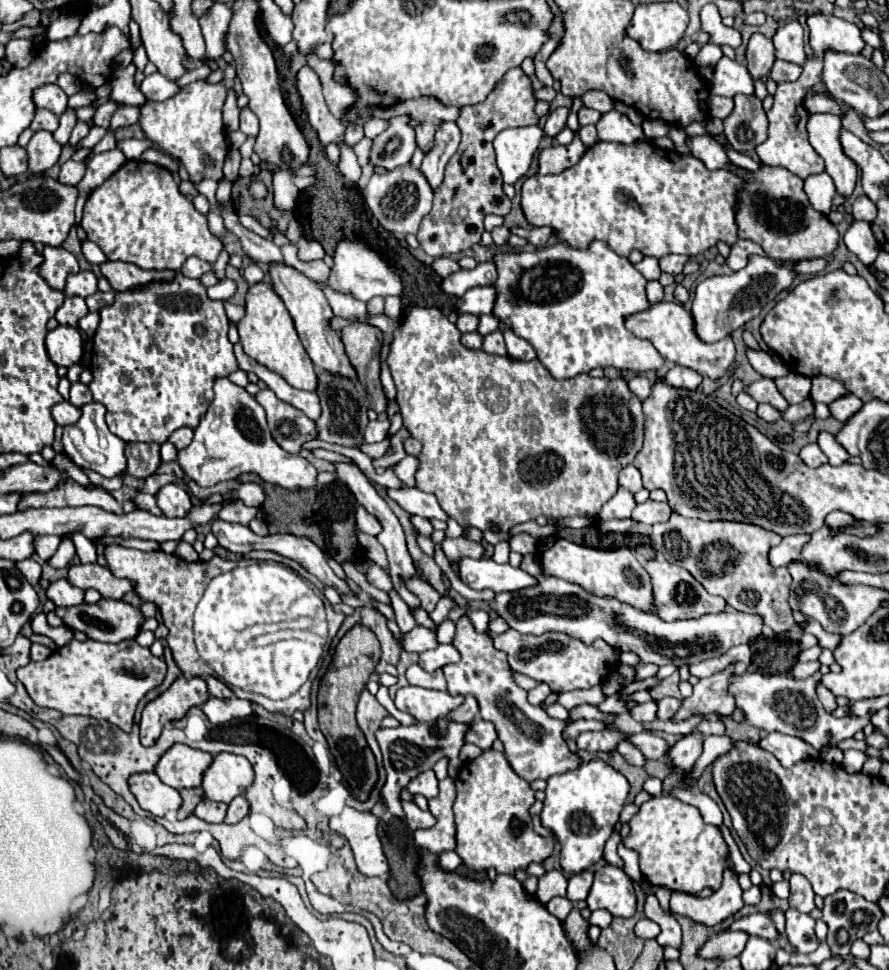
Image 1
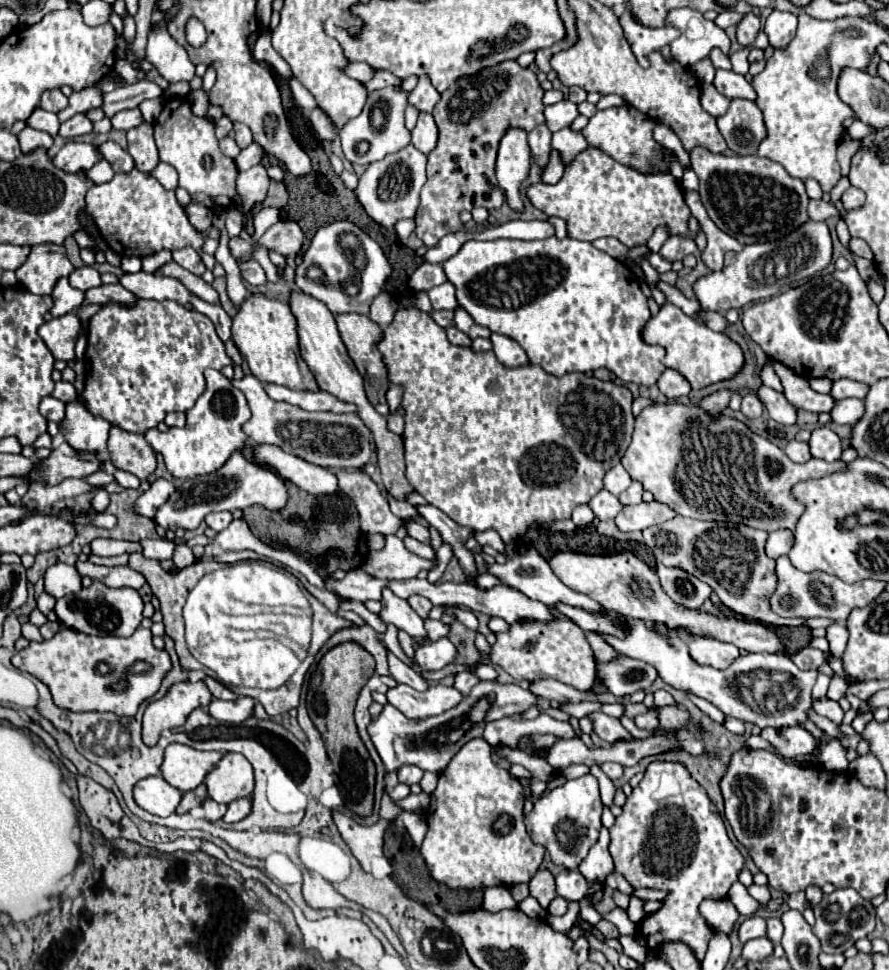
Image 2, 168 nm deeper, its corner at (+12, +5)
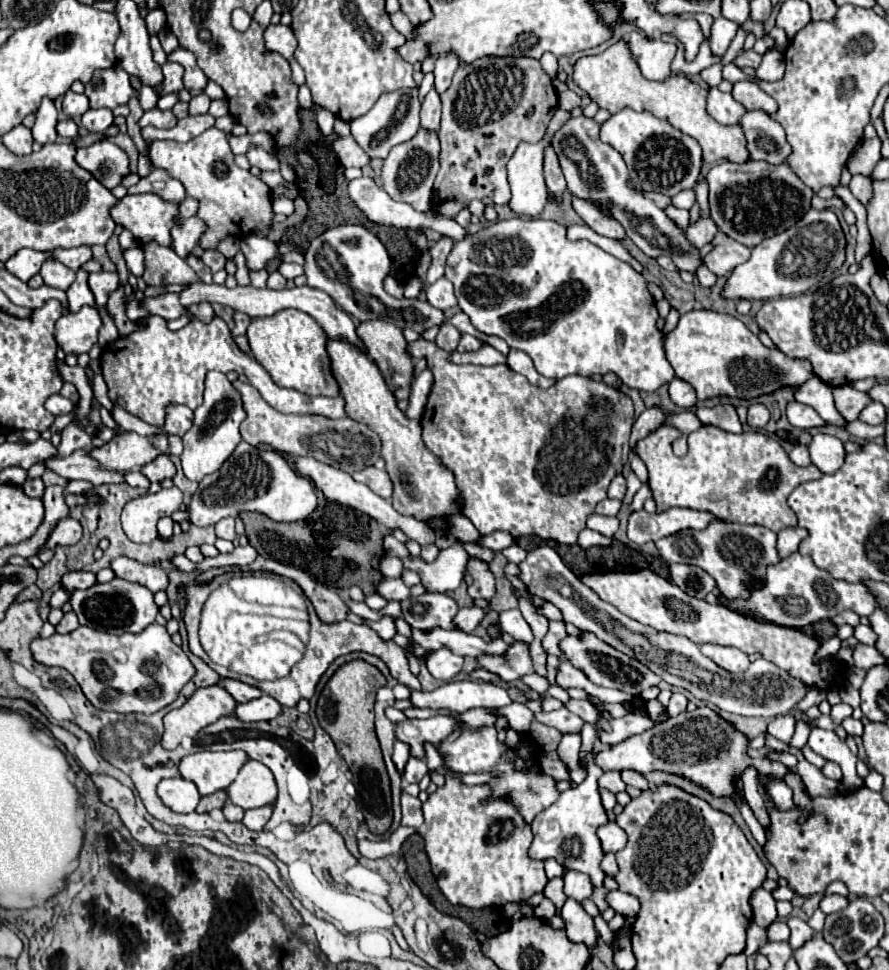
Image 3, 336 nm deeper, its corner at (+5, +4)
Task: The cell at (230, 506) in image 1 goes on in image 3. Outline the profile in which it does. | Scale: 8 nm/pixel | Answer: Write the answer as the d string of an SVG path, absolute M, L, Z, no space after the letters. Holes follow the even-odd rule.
M223 518L215 524L215 532L219 538L225 538L225 540L235 540L235 522L233 518Z

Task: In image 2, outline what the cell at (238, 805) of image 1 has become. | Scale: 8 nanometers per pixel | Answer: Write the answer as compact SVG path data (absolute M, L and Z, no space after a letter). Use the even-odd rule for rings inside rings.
M240 799L240 801L232 801L228 805L228 811L224 815L224 821L226 823L236 823L236 821L242 821L244 817L248 817L252 811L252 801L250 799Z

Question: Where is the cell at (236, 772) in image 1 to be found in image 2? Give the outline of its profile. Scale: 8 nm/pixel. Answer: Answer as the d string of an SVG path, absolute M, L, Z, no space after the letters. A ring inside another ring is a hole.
M226 753L206 777L208 797L216 803L232 803L242 797L250 797L254 791L254 769L250 761L240 753Z

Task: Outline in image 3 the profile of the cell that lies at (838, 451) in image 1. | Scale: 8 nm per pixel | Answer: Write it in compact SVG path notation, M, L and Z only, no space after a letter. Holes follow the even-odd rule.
M815 434L813 442L809 444L811 460L823 474L833 474L843 466L845 448L837 436L829 434Z

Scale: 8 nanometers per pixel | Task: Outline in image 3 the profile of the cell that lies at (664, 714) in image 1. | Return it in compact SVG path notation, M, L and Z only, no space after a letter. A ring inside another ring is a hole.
M675 692L675 694L671 696L669 704L667 704L667 712L669 712L669 716L677 716L677 714L681 714L681 712L685 712L685 708L687 708L687 698L685 698L681 692Z

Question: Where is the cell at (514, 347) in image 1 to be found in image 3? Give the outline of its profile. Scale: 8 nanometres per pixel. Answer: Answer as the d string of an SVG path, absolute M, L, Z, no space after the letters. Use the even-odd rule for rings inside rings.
M513 348L509 350L509 354L507 354L507 366L509 366L511 370L523 374L523 376L525 376L531 384L535 384L535 386L549 388L549 386L555 382L555 380L549 380L549 378L541 376L541 374L535 370L531 358L529 358L527 354L523 354L521 350L513 350Z

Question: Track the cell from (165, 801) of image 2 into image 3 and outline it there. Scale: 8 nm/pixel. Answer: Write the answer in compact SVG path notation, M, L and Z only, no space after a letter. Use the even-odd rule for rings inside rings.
M167 778L157 786L157 796L175 814L189 814L199 804L201 796L193 782L183 778Z

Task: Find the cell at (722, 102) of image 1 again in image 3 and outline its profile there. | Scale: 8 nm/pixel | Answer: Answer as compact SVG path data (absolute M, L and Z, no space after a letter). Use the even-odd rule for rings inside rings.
M711 88L707 96L707 112L719 124L737 124L739 118L745 114L745 108L729 92Z

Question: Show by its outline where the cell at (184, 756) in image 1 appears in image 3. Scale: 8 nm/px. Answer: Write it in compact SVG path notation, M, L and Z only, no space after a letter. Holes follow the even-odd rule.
M241 750L233 752L197 752L181 758L179 774L195 782L201 796L225 790L247 762L247 754Z

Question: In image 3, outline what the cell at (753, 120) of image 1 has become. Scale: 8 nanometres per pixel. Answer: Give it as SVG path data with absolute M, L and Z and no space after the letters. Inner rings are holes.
M749 110L739 120L747 138L747 150L751 160L765 160L769 164L781 164L791 152L785 140L785 130L763 110Z

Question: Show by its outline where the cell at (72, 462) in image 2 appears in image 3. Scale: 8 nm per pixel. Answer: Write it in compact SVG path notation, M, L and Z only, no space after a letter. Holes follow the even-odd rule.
M119 432L101 448L91 448L87 454L103 466L103 470L133 472L141 470L155 456L167 452L167 434L139 436L135 432Z

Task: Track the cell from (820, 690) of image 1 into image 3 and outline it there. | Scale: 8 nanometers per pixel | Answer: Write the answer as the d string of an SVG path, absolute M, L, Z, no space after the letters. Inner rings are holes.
M849 716L849 718L845 718L843 722L841 722L841 726L847 730L847 734L849 736L861 736L863 734L863 724L861 724L861 720L855 720L853 716Z

